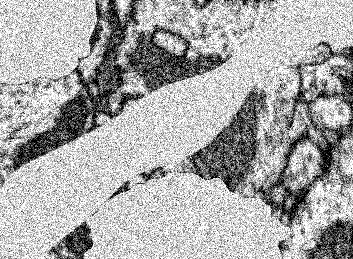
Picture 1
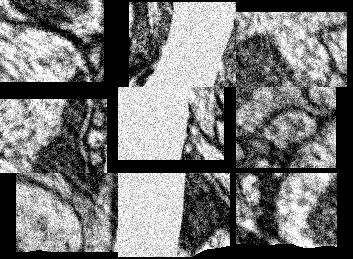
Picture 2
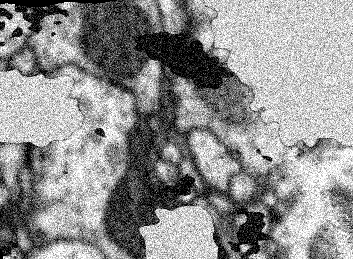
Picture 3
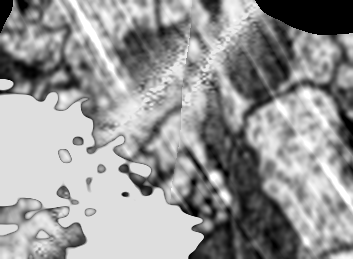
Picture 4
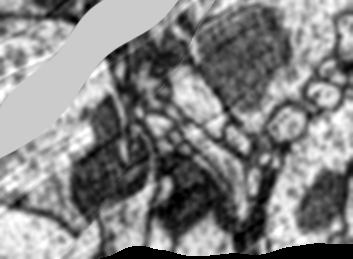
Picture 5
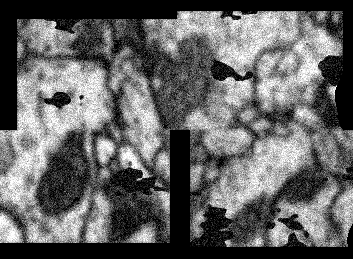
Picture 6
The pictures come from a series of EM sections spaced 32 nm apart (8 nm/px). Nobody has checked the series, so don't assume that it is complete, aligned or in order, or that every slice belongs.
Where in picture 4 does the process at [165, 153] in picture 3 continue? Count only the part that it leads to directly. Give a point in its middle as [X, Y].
[215, 179]

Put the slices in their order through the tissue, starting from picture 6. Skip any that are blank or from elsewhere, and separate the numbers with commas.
6, 5, 2, 1, 4, 3

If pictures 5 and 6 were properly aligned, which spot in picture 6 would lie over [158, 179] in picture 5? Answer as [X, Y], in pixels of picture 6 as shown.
[93, 200]

